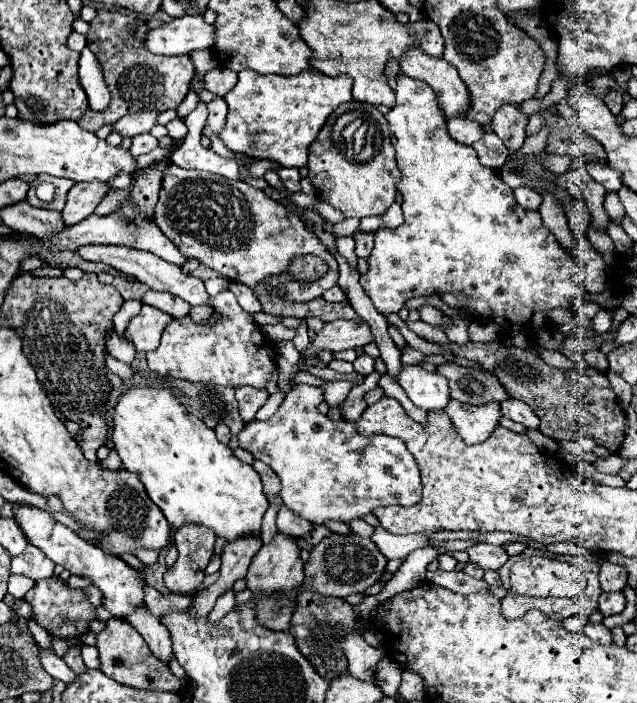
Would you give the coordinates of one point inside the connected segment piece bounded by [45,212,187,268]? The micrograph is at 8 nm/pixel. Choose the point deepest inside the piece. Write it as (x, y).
(117, 229)

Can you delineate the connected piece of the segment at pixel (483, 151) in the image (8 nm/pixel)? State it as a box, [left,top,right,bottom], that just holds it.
[473,132,509,170]

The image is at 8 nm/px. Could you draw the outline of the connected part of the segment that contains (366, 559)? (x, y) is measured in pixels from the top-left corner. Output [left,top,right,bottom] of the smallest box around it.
[305,534,387,596]

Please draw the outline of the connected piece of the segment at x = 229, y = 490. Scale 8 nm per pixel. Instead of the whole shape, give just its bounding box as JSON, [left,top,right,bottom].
[113,386,269,542]

